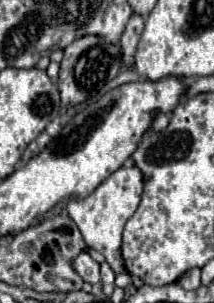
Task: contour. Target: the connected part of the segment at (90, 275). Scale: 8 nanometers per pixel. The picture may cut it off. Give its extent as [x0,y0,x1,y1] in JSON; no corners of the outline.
[74,252,100,284]

